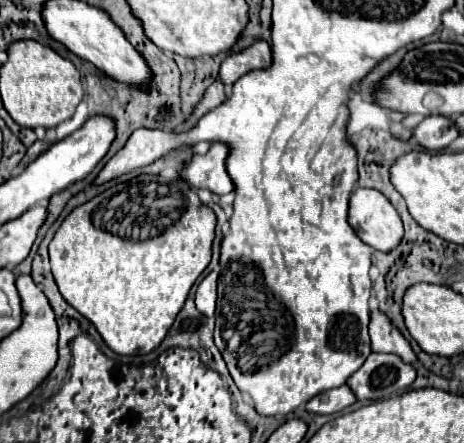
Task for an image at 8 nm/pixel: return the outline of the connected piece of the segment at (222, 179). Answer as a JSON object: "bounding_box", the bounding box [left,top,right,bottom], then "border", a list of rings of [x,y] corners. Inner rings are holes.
{"bounding_box":[183,143,235,195],"border":[[[213,143],[211,149],[205,155],[193,155],[191,157],[191,161],[183,169],[183,179],[189,181],[197,189],[209,189],[209,191],[213,191],[217,195],[231,193],[235,189],[235,185],[231,183],[231,177],[227,175],[227,167],[225,167],[227,155],[229,155],[229,147],[225,143]]]}

